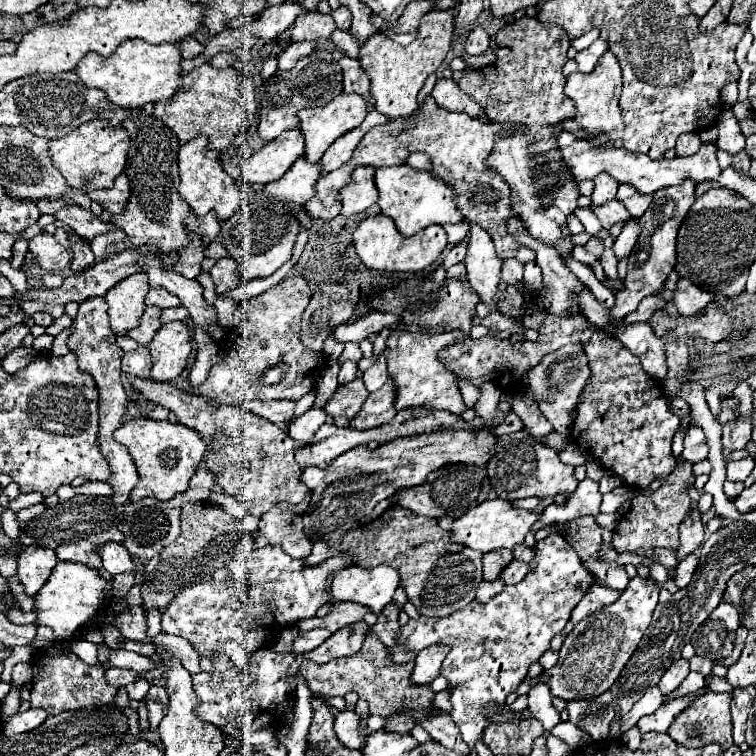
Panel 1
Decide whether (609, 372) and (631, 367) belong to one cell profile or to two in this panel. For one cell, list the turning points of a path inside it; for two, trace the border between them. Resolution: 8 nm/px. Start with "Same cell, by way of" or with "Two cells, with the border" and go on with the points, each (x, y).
Same cell, by way of (619, 372)

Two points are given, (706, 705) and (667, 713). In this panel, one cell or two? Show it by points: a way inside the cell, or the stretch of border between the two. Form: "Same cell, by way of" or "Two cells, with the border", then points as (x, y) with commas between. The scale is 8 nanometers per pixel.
Two cells, with the border (667, 733), (675, 718), (697, 698), (704, 696), (708, 691)

